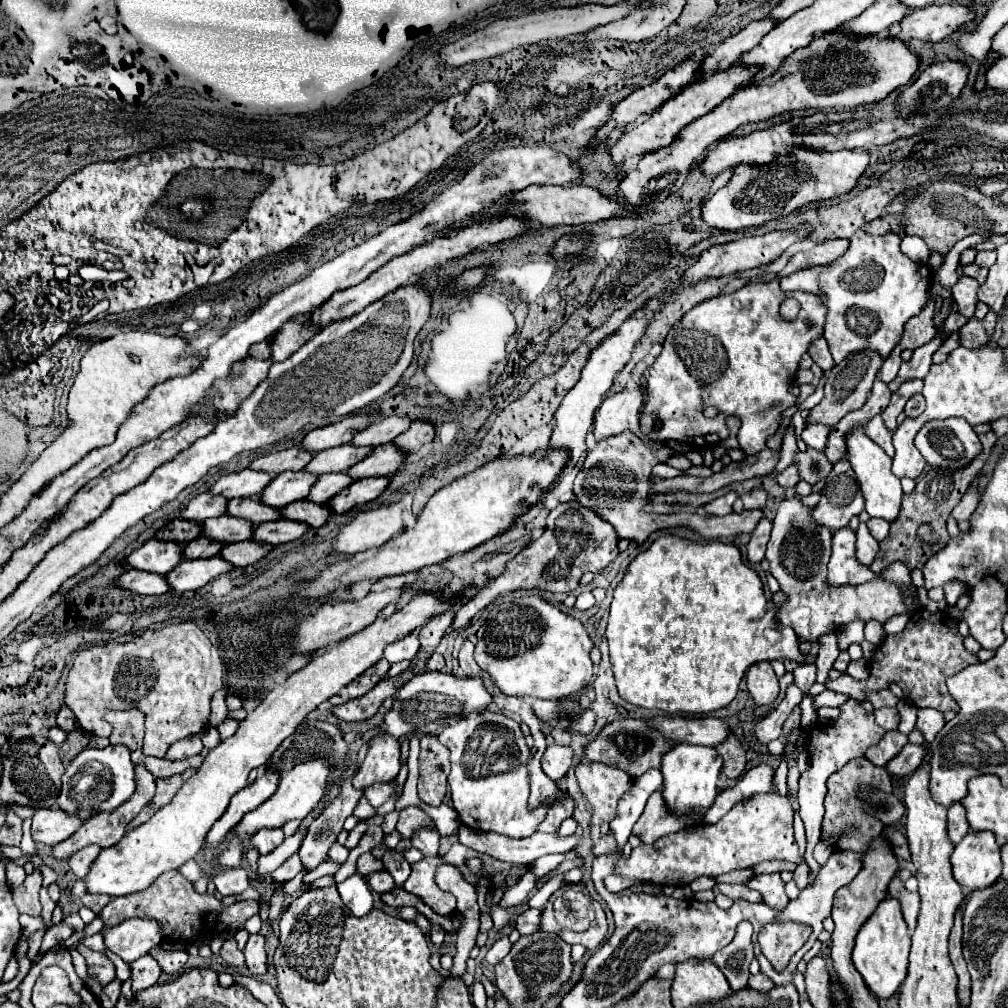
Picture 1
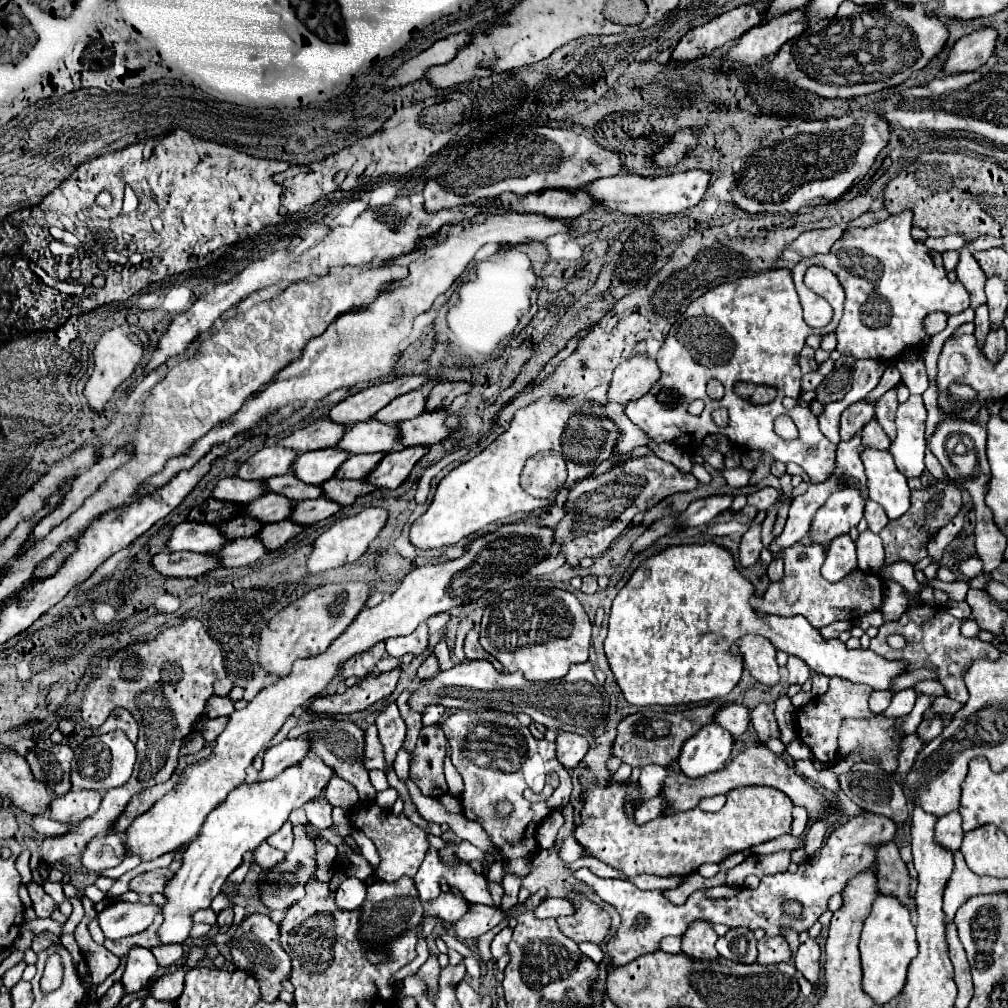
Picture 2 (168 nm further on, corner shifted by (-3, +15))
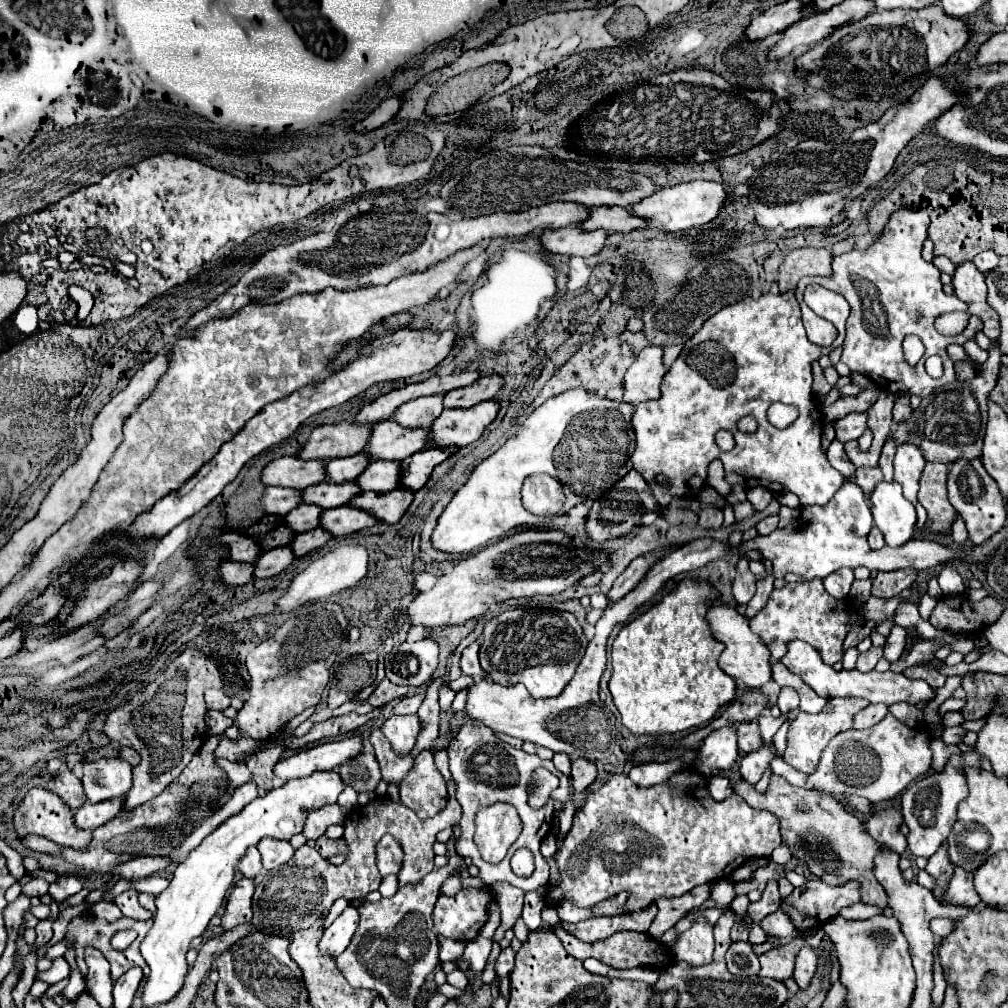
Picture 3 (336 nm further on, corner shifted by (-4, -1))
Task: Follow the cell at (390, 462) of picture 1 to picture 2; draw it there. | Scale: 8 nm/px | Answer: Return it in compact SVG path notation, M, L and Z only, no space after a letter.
M436 408L432 412L424 412L414 420L406 420L398 424L402 428L402 440L398 442L396 448L438 444L452 432L452 428L446 426L446 418L450 414L452 412L448 408Z

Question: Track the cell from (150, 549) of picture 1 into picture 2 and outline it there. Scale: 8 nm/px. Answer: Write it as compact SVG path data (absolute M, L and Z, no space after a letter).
M182 522L174 528L168 540L168 550L194 550L194 552L218 552L228 544L228 538L214 524Z

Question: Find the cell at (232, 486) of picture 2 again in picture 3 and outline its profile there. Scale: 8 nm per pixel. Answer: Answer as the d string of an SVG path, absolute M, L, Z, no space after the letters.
M267 486L263 496L261 496L261 508L265 514L285 516L297 504L301 504L301 492L293 490L293 488Z

